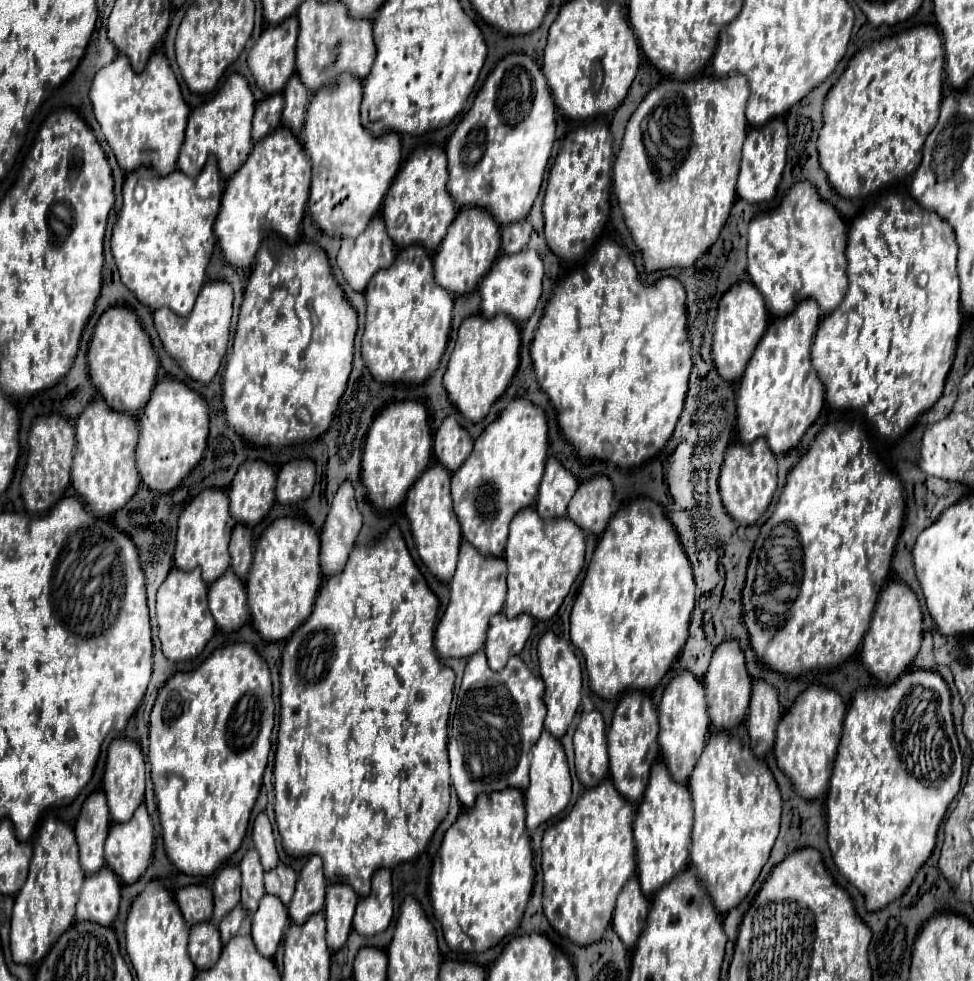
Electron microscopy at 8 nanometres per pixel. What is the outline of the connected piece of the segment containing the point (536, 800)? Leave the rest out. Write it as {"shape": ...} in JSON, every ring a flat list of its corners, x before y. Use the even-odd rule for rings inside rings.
{"shape":[[543,731,541,737,533,743,529,751,531,759,531,783,525,791,525,809,527,809,527,829,533,831,537,825,545,823,559,811,563,811,571,799,571,775,567,757,563,751,563,745,557,737,549,735,549,731]]}

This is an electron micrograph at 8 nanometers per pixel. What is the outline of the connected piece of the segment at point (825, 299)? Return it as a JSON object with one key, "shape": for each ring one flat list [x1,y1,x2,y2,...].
{"shape":[[797,181,775,211,753,217,747,229,747,273,763,293,767,311,787,315,805,297,813,297,823,313,833,311,847,291,845,243,847,222,809,181]]}

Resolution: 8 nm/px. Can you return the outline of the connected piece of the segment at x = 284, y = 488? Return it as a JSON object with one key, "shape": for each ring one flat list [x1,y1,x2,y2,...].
{"shape":[[299,459,289,461,279,471,277,481,277,501,281,503,297,503,299,499,307,499,315,485,315,461]]}

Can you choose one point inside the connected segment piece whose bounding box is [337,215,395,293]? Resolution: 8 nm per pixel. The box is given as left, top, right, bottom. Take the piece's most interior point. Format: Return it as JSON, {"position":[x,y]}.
{"position":[359,258]}

